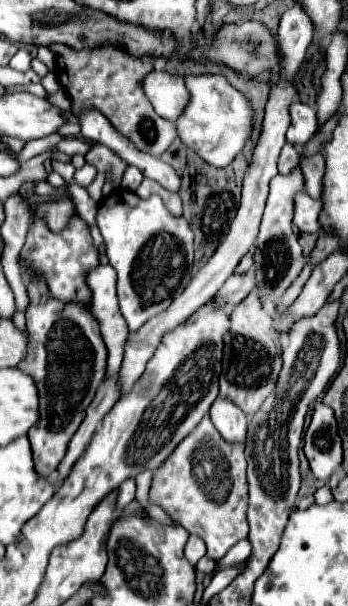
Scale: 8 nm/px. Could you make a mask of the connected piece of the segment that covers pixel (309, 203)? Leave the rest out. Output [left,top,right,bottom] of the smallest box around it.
[293,191,321,233]

